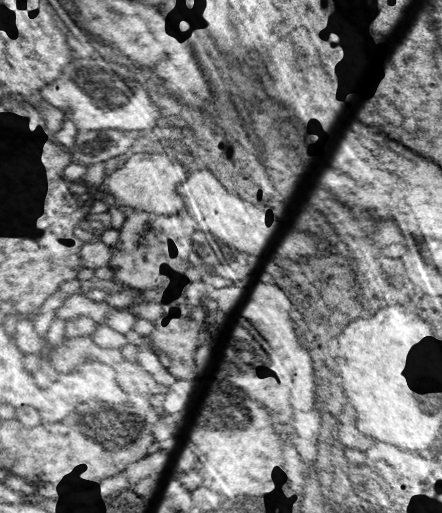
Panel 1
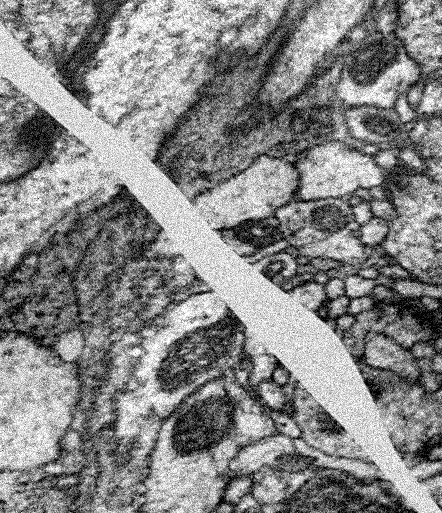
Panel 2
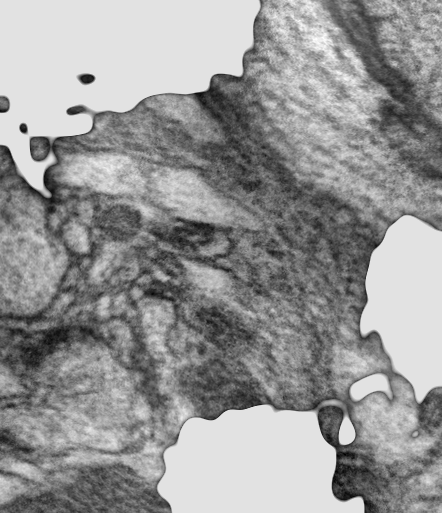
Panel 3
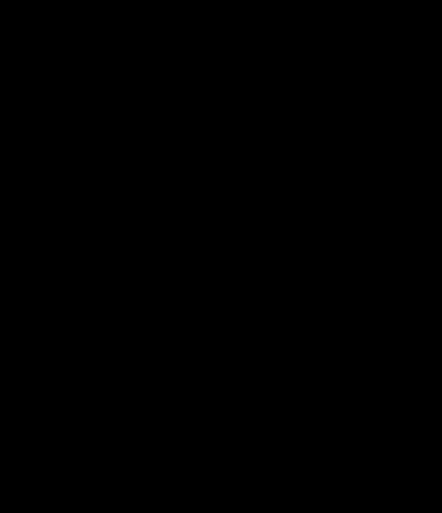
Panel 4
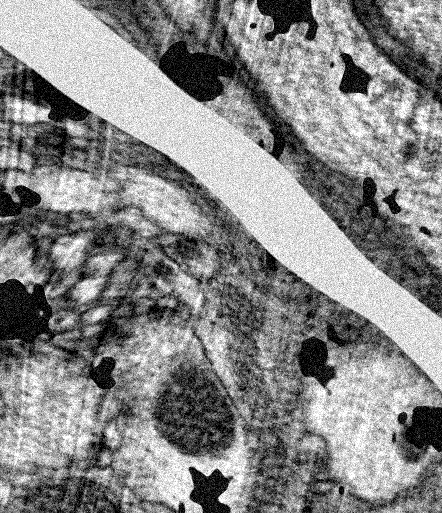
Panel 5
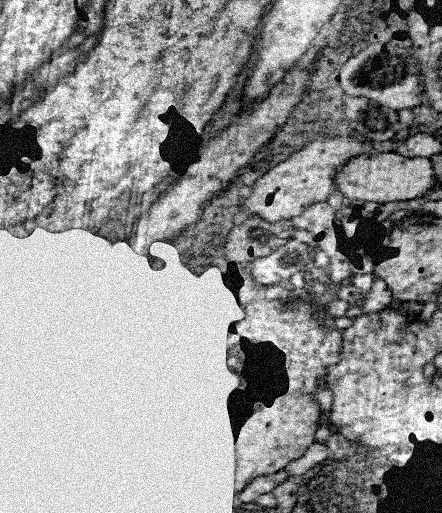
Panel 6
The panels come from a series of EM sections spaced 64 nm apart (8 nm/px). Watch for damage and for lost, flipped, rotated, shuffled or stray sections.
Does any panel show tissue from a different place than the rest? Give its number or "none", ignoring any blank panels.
none

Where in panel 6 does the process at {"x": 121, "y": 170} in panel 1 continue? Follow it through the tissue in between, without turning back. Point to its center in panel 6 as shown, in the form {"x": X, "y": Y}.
{"x": 385, "y": 178}

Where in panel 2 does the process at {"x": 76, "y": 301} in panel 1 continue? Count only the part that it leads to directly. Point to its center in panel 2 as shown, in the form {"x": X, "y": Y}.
{"x": 411, "y": 289}

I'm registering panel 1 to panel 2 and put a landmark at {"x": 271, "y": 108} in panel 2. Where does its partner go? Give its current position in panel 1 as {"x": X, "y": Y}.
{"x": 208, "y": 129}

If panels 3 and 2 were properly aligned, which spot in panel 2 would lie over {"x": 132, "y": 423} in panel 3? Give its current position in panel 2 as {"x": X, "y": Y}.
{"x": 307, "y": 427}

